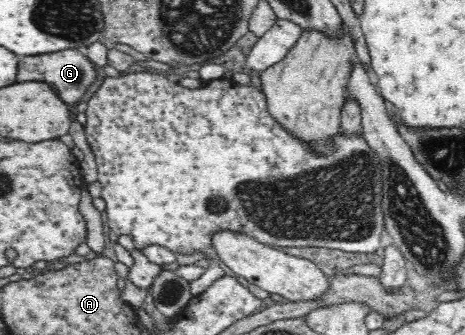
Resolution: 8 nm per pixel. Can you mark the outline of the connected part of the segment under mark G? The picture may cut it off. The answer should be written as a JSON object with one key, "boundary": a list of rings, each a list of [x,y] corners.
{"boundary":[[[78,50],[59,51],[53,55],[33,55],[33,57],[23,57],[19,61],[17,67],[17,81],[45,81],[53,87],[53,91],[57,91],[57,97],[72,107],[79,103],[82,95],[93,80],[95,79],[95,70],[93,65],[85,55],[82,55]]]}

